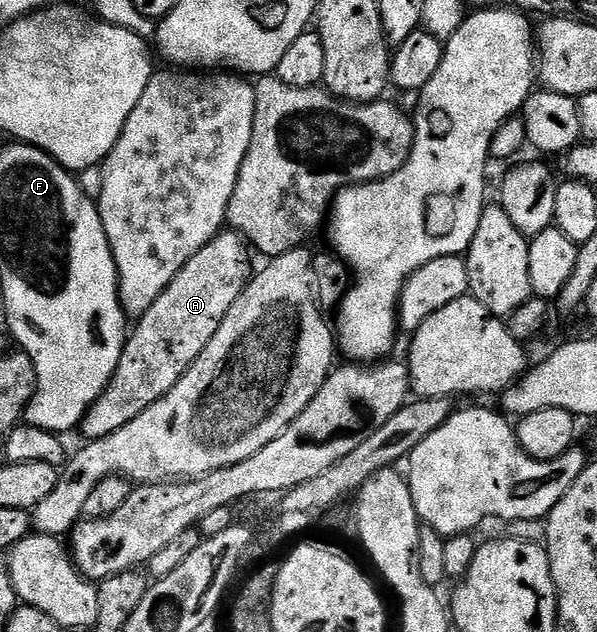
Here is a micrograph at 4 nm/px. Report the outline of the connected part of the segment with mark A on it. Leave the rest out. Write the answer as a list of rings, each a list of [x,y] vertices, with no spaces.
[[[222,230],[213,240],[206,242],[206,246],[202,246],[194,254],[194,258],[190,258],[182,266],[182,270],[178,270],[174,280],[162,290],[158,302],[154,302],[154,306],[150,306],[150,310],[146,310],[146,314],[135,321],[136,329],[127,333],[122,358],[110,382],[80,422],[78,432],[79,435],[84,435],[85,441],[114,434],[114,430],[126,426],[126,422],[138,418],[142,410],[154,406],[154,402],[174,390],[177,382],[188,373],[188,367],[200,357],[202,350],[206,350],[210,338],[214,338],[218,326],[222,326],[222,318],[226,318],[238,294],[242,294],[242,290],[248,287],[250,273],[253,271],[252,264],[248,261],[248,252],[250,253],[249,245],[239,232]]]

